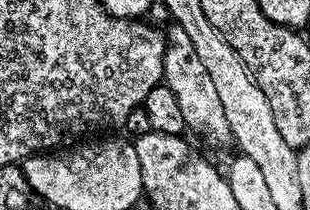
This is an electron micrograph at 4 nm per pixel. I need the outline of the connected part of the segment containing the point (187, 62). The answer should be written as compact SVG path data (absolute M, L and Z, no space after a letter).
M175 25L169 28L166 31L163 82L172 90L174 97L178 97L185 128L189 132L197 131L198 134L205 135L212 143L231 144L233 138L230 121L226 121L226 113L222 110L222 101L218 98L218 93L214 90L210 72L206 70L206 65L202 65L190 37L186 37L186 29Z

